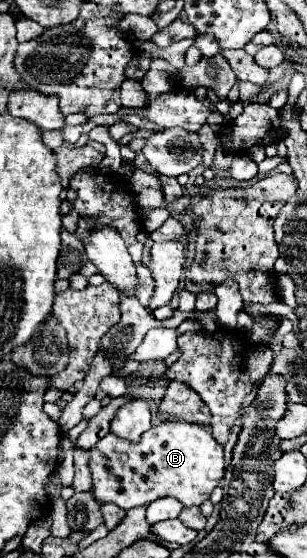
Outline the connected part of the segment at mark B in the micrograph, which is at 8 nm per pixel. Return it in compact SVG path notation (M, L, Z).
M164 421L148 429L142 439L134 445L112 433L104 435L96 447L90 449L90 469L92 469L92 491L102 503L116 503L122 509L132 509L138 505L148 505L160 497L176 497L184 507L202 505L214 487L220 485L224 477L224 447L212 437L210 429L200 425L190 425L186 421Z

